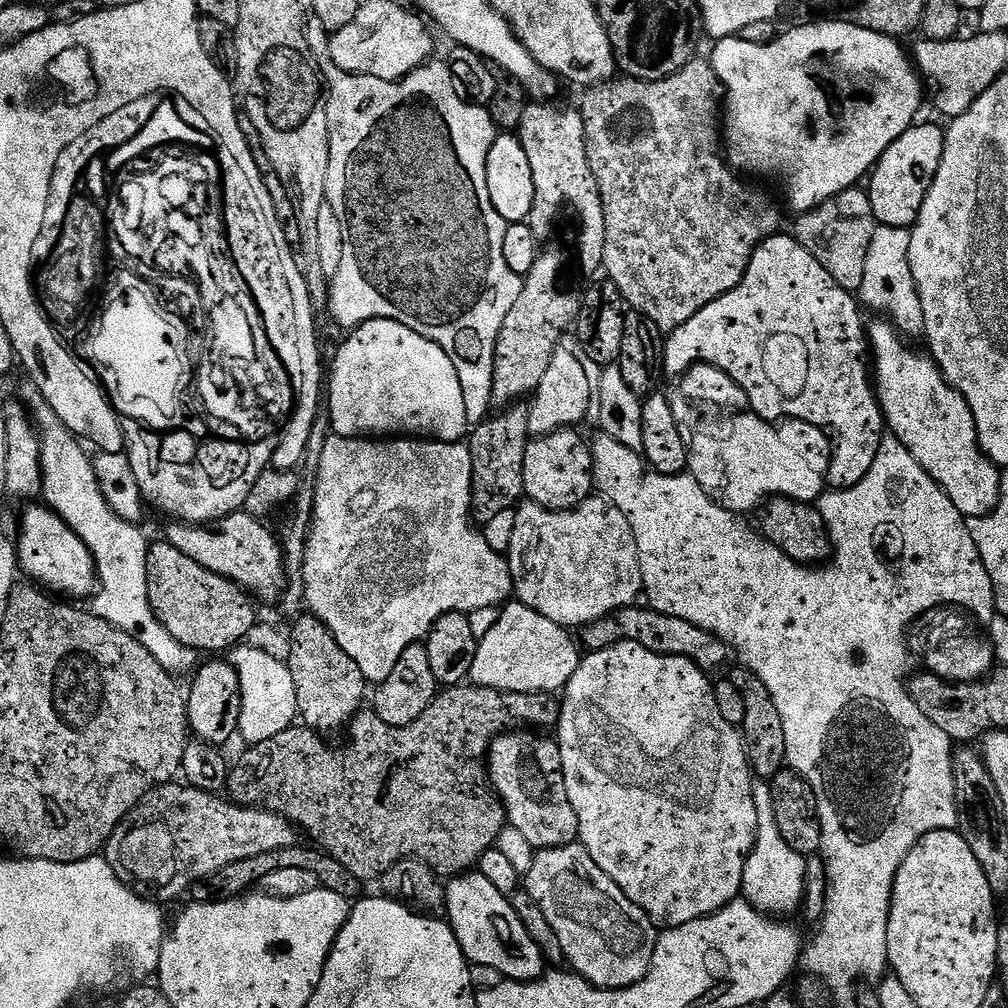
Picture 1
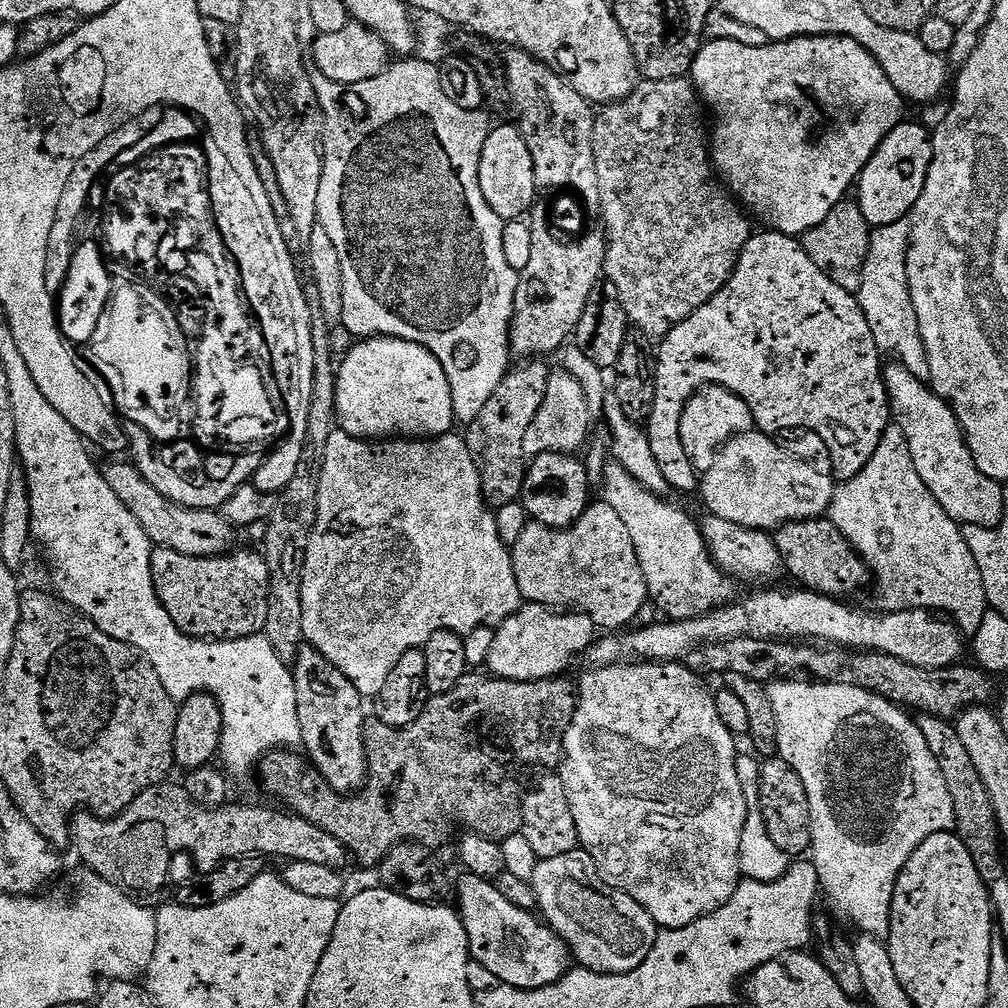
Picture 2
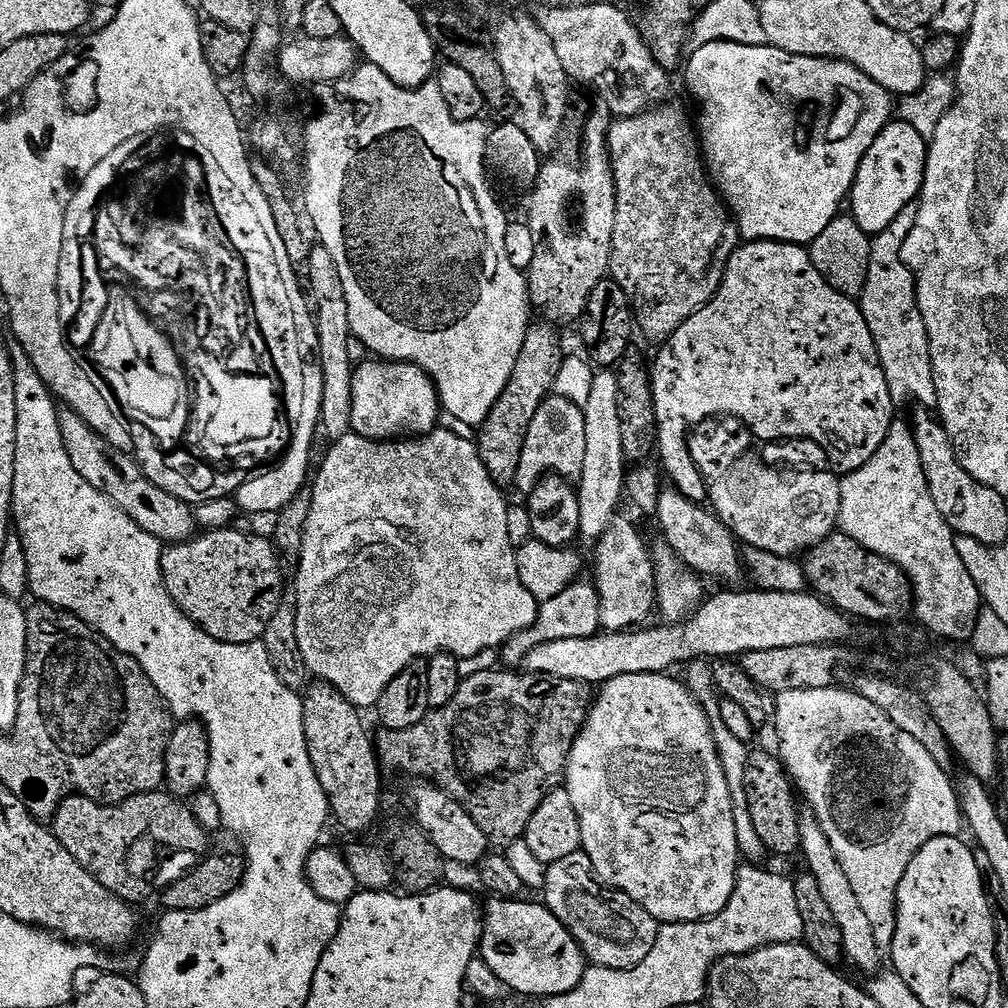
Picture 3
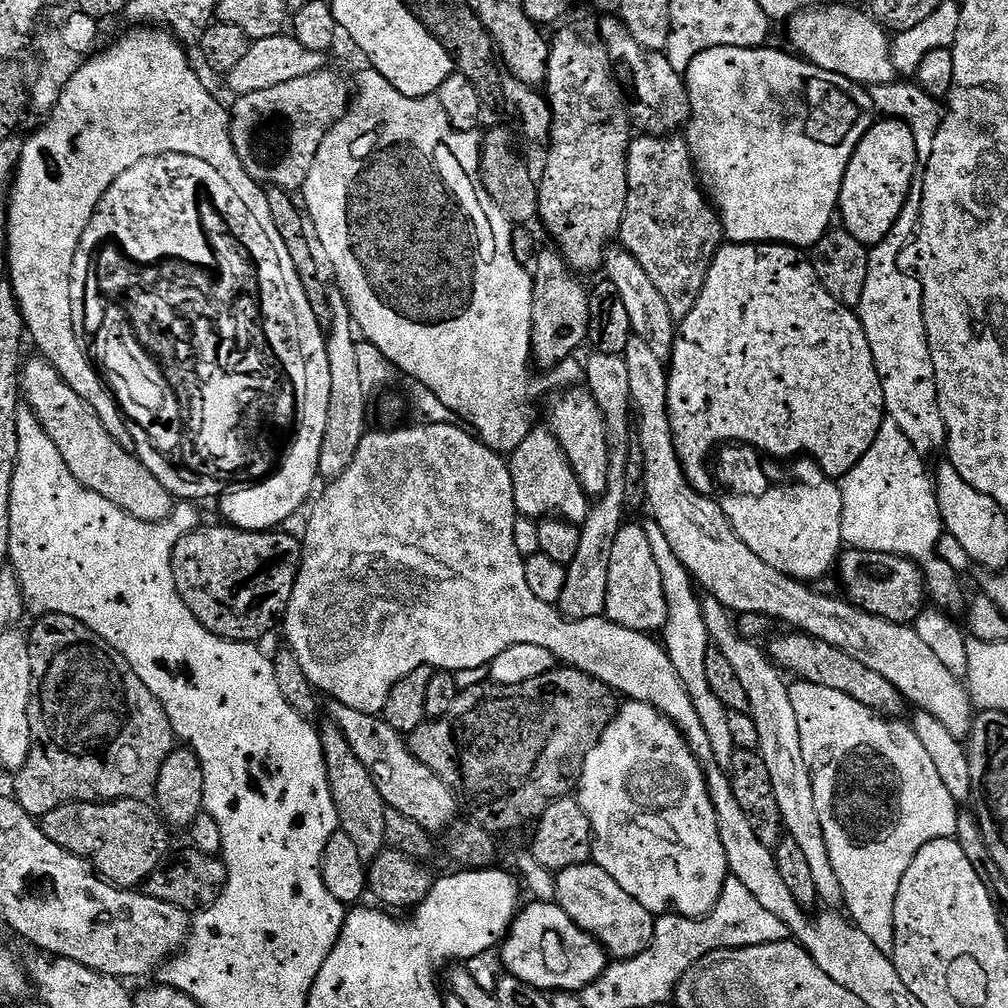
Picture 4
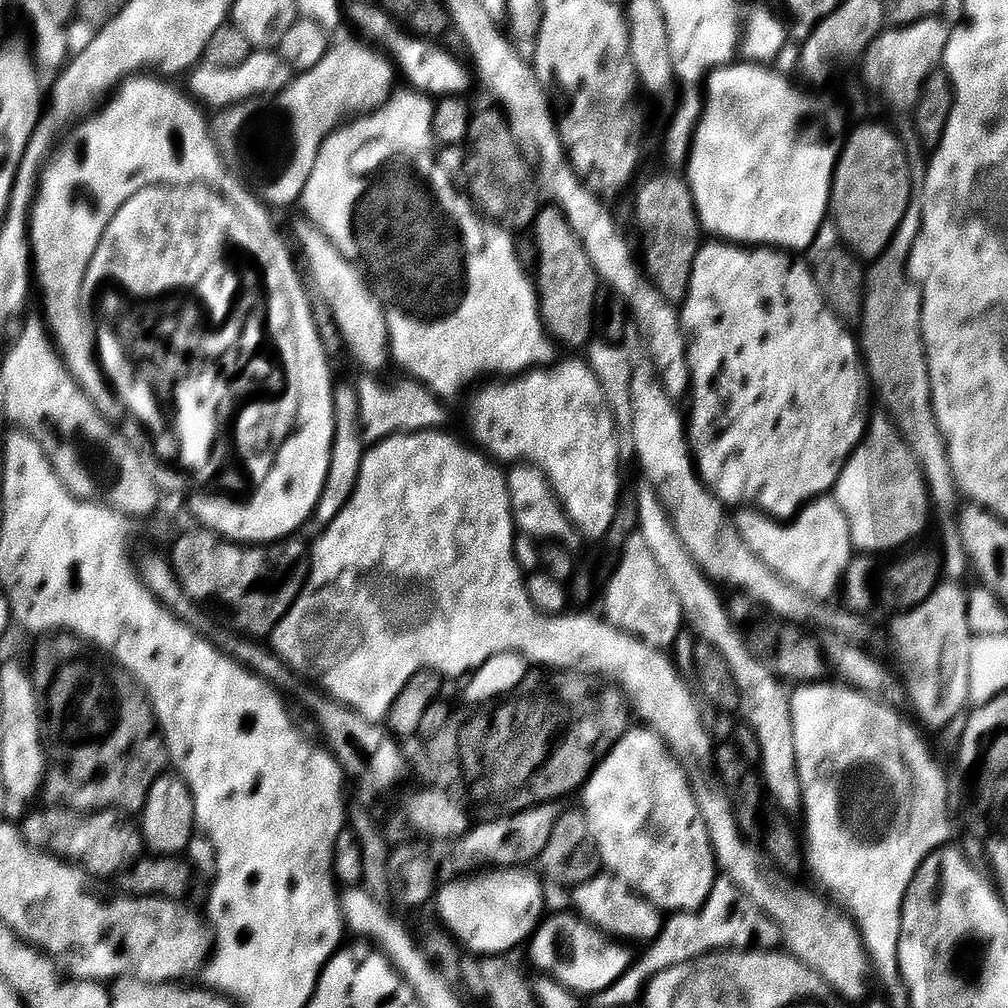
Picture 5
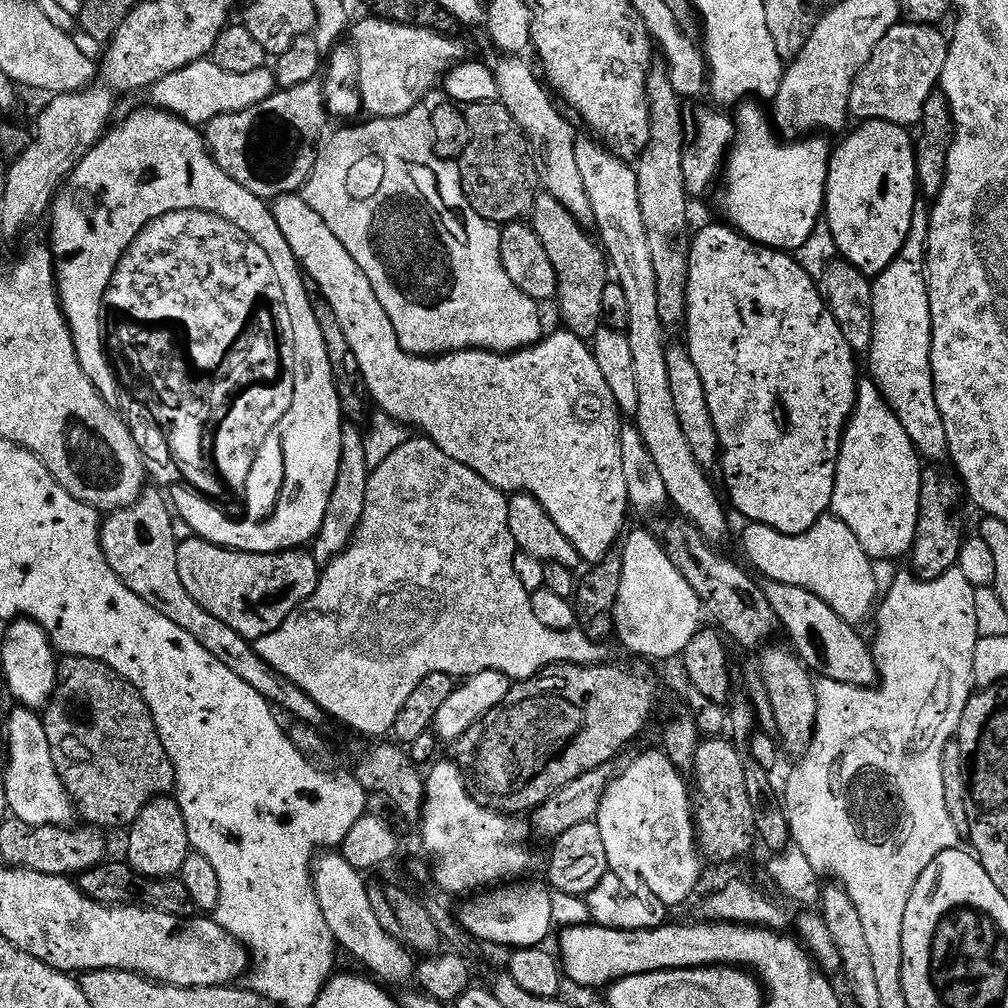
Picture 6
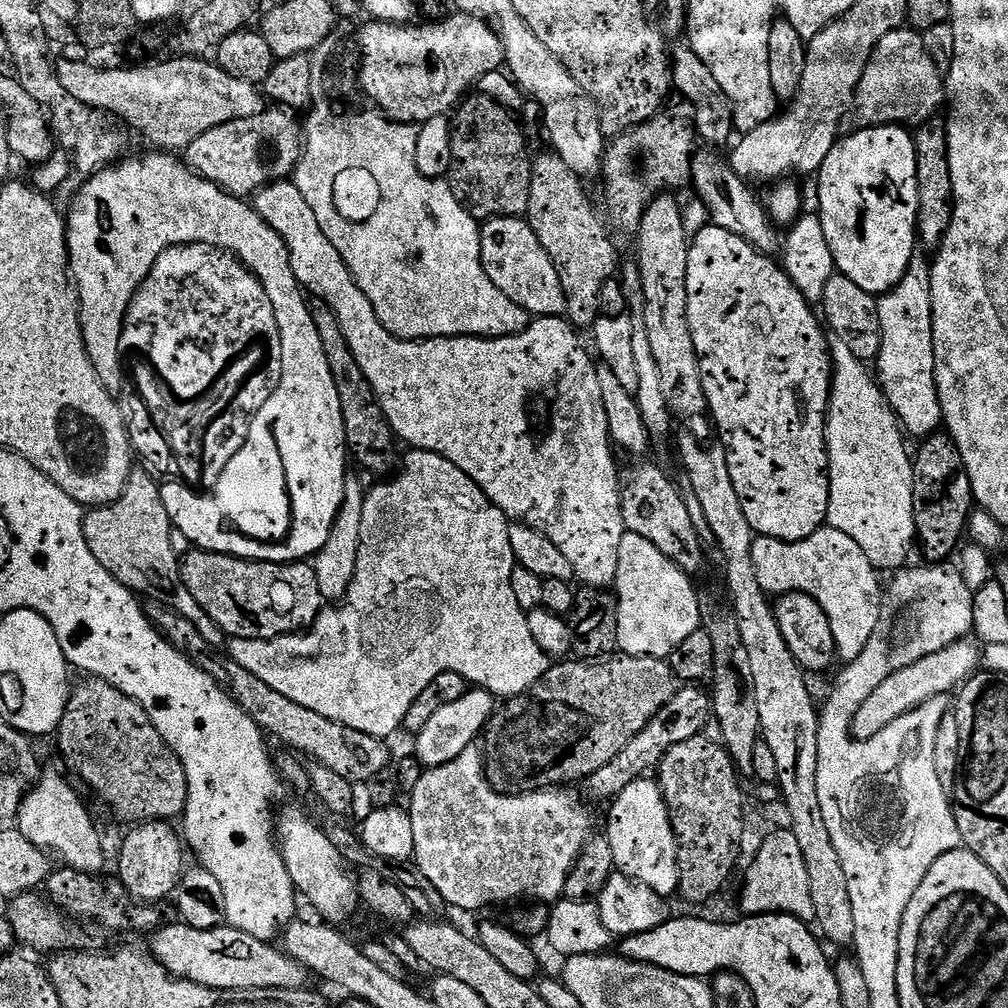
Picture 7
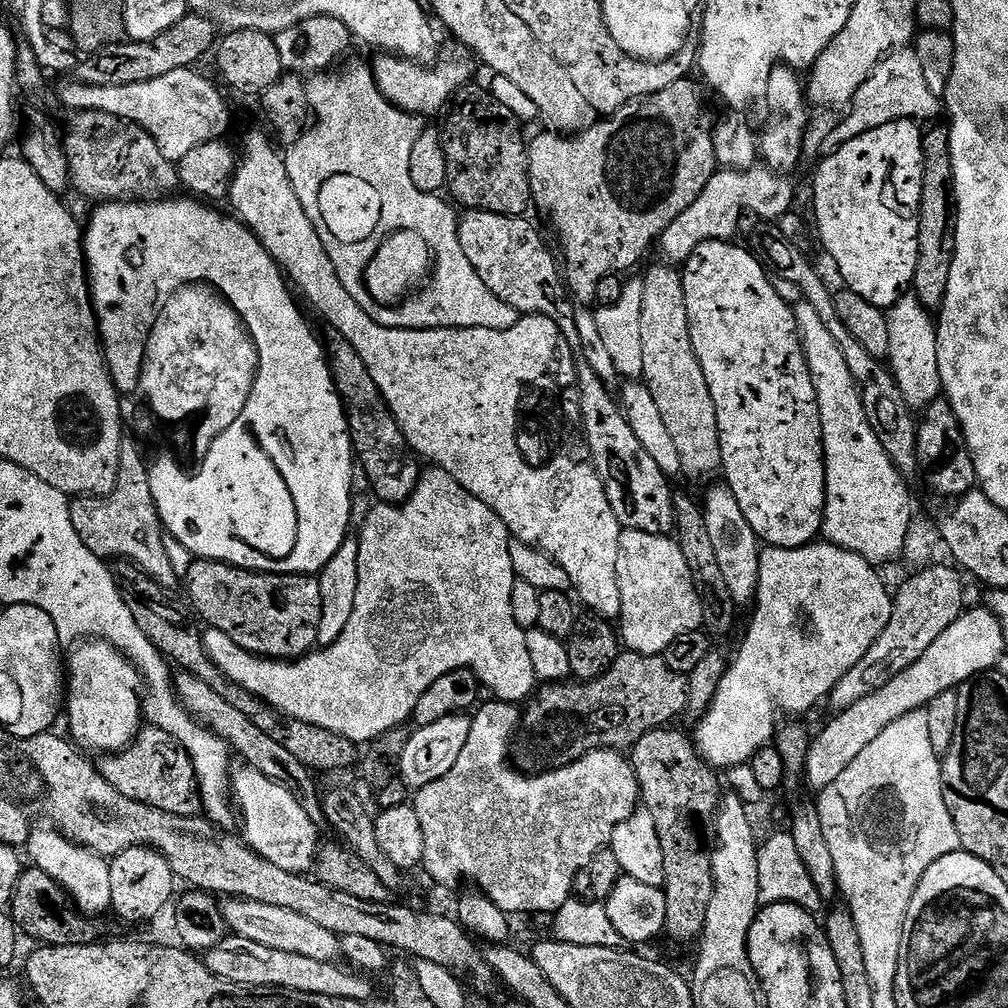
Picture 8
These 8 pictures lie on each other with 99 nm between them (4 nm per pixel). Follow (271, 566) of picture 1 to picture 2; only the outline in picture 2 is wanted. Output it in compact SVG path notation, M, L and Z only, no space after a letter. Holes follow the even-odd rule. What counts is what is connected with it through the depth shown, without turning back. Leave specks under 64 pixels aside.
M132 462L106 466L104 464L102 475L122 505L138 518L139 525L146 530L155 547L178 550L178 554L187 556L223 556L233 551L235 544L232 543L236 540L234 525L219 511L184 508L174 503L144 480Z

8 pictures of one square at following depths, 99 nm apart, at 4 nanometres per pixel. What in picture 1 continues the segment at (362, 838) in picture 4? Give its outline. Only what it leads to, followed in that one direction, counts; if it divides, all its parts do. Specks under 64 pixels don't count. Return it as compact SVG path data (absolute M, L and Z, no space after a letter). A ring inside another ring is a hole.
M301 615L290 629L292 645L286 663L294 678L299 719L321 734L345 729L363 707L362 700L368 690L365 675L354 658L338 646L336 635L316 616Z

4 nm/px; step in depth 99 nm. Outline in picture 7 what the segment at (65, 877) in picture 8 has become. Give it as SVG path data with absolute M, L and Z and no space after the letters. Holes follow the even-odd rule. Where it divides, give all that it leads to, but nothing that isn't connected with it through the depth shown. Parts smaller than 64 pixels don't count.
M45 771L24 795L20 802L18 827L26 838L30 838L30 842L34 842L34 846L43 848L53 857L61 856L67 867L93 874L105 871L104 844L100 841L100 832L80 801L79 794L58 773Z

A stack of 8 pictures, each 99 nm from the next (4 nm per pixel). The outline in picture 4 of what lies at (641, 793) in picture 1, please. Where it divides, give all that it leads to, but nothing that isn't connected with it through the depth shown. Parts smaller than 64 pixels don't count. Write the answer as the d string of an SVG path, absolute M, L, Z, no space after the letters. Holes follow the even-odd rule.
M628 700L619 705L616 717L606 726L606 730L600 735L598 743L588 751L586 762L582 766L578 785L578 799L592 827L594 862L602 870L606 870L606 874L610 874L610 878L614 878L614 882L618 882L618 886L622 886L622 890L626 890L626 894L630 894L630 898L634 898L642 906L646 906L646 910L653 914L671 913L673 916L703 918L715 908L716 903L720 900L720 895L724 893L724 884L730 878L728 852L724 848L724 839L720 837L721 825L716 824L716 812L712 809L712 800L708 797L708 788L704 785L704 776L700 773L699 763L701 764L701 761L673 720L666 719L654 706L643 704L637 700ZM676 772L685 772L688 775L689 782L696 787L696 792L684 788L687 786L688 780L684 776L676 776Z

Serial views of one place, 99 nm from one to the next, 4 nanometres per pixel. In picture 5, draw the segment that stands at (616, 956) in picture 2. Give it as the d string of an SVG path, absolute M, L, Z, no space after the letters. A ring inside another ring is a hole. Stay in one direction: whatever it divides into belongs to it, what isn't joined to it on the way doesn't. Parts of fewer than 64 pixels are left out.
M597 874L585 884L575 885L572 903L575 911L588 923L600 929L605 936L611 936L621 942L651 942L662 930L661 909L655 908L643 896L637 896L623 880L618 880L611 874Z

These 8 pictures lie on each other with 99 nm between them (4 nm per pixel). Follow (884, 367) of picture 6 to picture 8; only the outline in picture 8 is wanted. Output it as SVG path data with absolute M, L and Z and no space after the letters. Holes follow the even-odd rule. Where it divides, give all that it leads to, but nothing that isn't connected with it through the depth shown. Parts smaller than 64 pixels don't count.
M905 294L894 307L887 309L890 330L890 350L887 363L896 380L902 398L913 410L929 408L935 400L941 399L940 375L938 374L938 338L933 313L922 306L914 294Z

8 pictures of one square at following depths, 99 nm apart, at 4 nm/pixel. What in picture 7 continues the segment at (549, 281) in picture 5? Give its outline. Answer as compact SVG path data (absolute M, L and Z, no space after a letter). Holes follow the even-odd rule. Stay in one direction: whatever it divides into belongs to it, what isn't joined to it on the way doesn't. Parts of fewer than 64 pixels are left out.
M537 155L532 166L530 206L526 213L528 225L538 234L538 242L542 242L558 270L566 294L567 319L580 330L591 329L601 316L598 294L602 294L602 286L618 272L616 244L608 237L608 228L600 221L584 184L560 156Z

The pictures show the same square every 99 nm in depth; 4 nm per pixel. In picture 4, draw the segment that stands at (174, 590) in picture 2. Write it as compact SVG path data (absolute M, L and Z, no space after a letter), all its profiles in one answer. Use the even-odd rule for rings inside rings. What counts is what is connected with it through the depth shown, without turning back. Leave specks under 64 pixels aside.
M201 526L186 534L172 551L174 582L181 598L190 606L194 618L206 626L208 632L227 640L260 642L260 639L281 623L288 611L288 603L294 594L296 579L300 573L300 564L304 560L304 546L288 530L271 532L247 532L241 528L223 526L207 528Z

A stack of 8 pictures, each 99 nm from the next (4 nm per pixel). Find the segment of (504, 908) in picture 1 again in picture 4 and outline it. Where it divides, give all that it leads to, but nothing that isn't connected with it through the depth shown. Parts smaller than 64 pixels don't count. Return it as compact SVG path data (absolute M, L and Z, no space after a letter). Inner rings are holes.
M532 902L521 907L512 928L502 941L498 955L505 973L548 994L583 992L610 963L604 947L584 932L555 902Z

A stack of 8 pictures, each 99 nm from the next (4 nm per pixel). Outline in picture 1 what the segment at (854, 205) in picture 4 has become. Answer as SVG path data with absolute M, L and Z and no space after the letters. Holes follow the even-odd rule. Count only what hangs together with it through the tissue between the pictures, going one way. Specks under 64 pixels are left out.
M919 124L906 129L902 138L895 140L882 154L882 158L870 173L866 191L877 225L911 229L938 174L938 166L942 162L945 129L936 124Z

